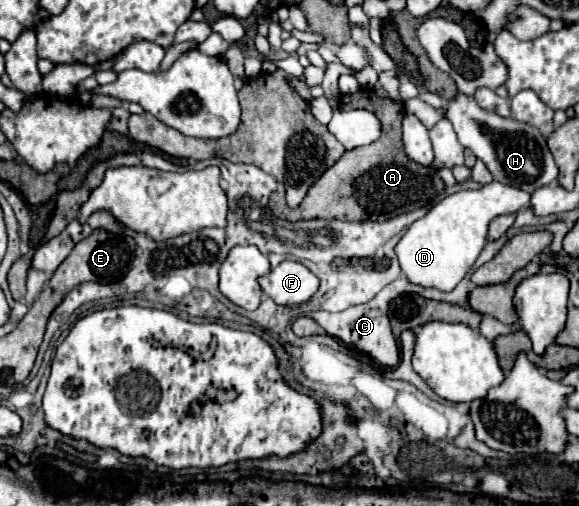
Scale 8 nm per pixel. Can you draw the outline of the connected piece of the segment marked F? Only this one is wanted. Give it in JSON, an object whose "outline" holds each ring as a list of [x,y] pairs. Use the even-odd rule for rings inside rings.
{"outline":[[[284,260],[272,268],[262,280],[262,292],[268,294],[280,306],[304,304],[318,290],[320,280],[296,260]]]}

